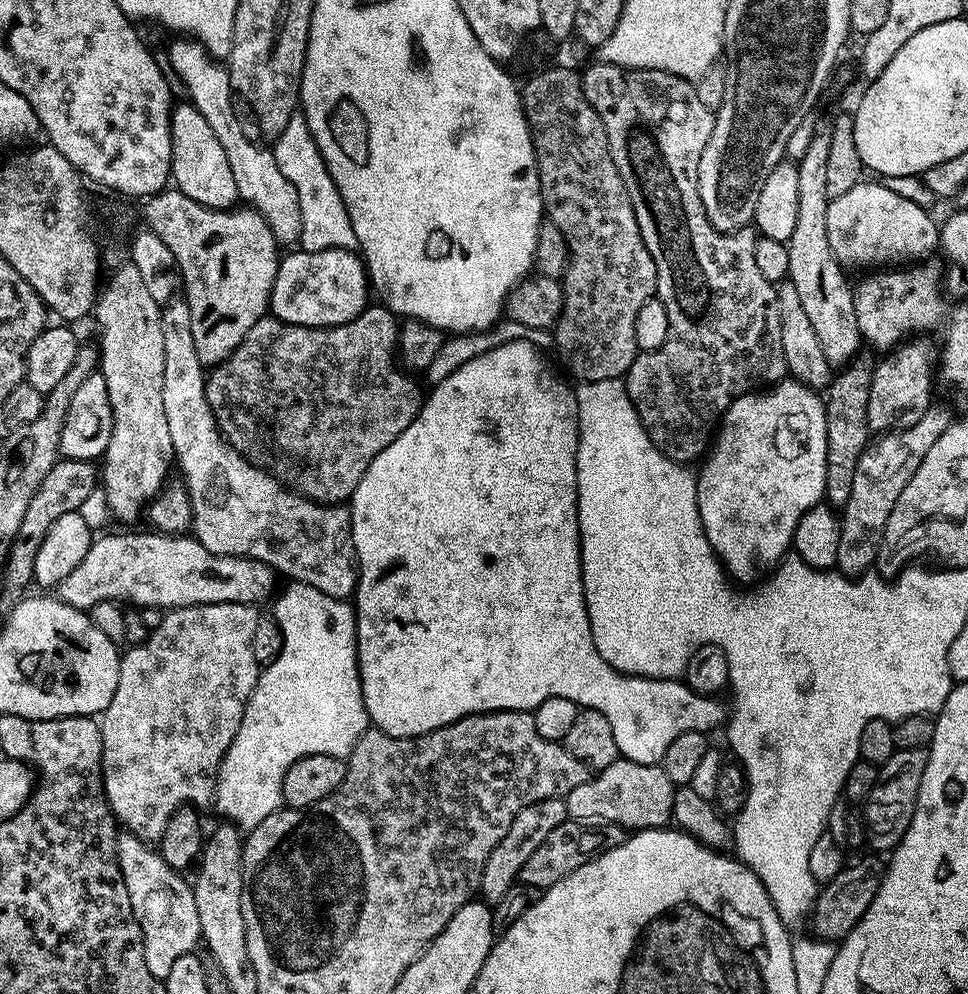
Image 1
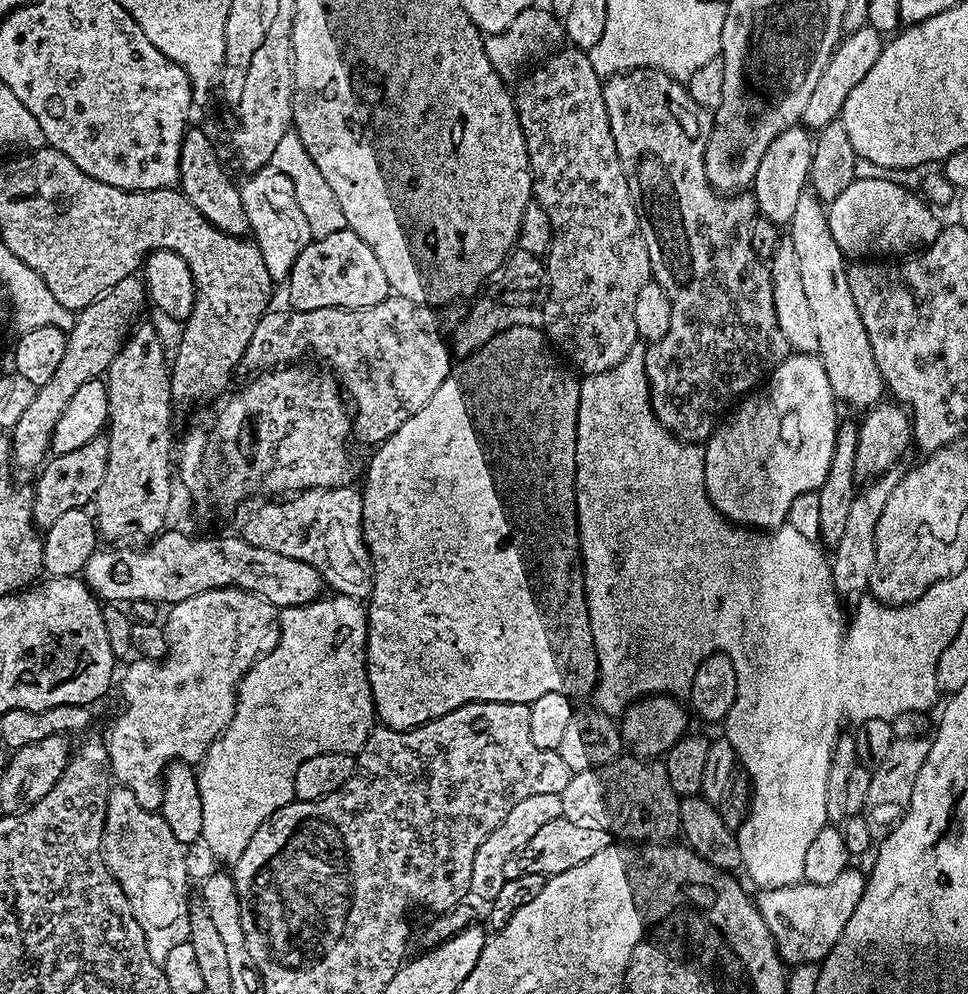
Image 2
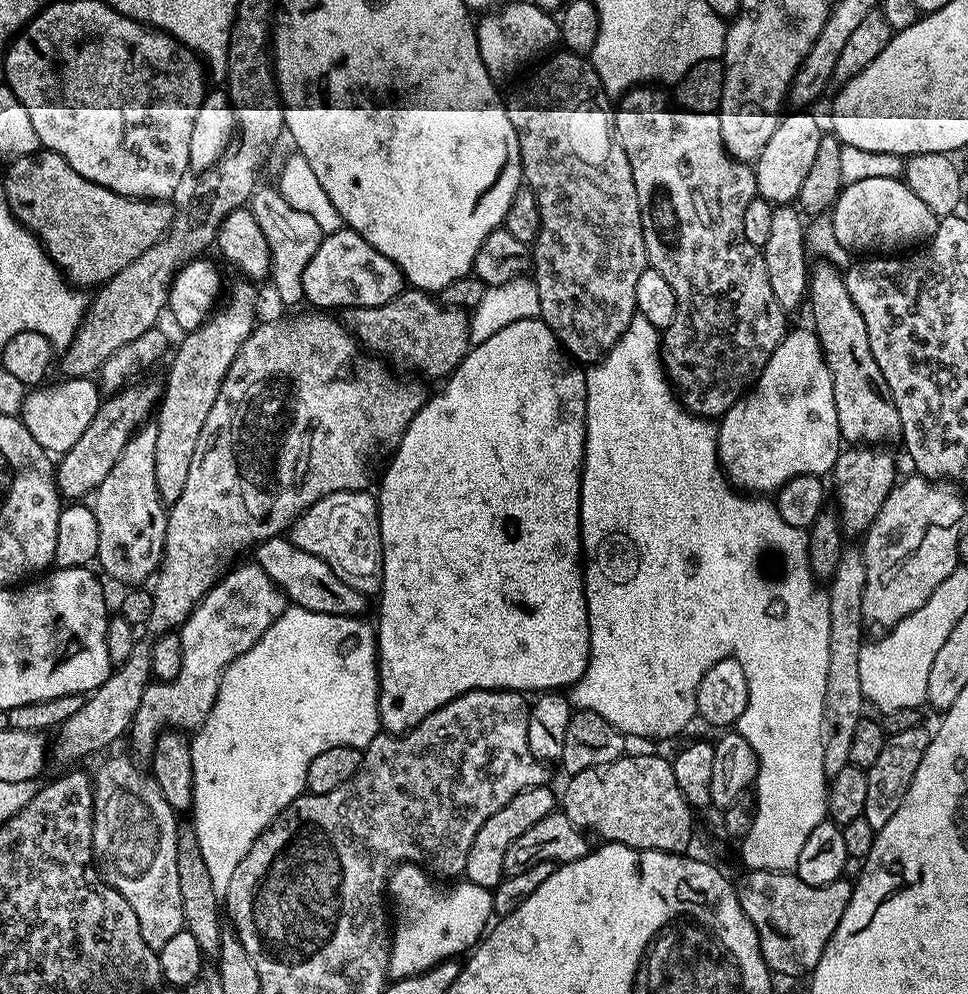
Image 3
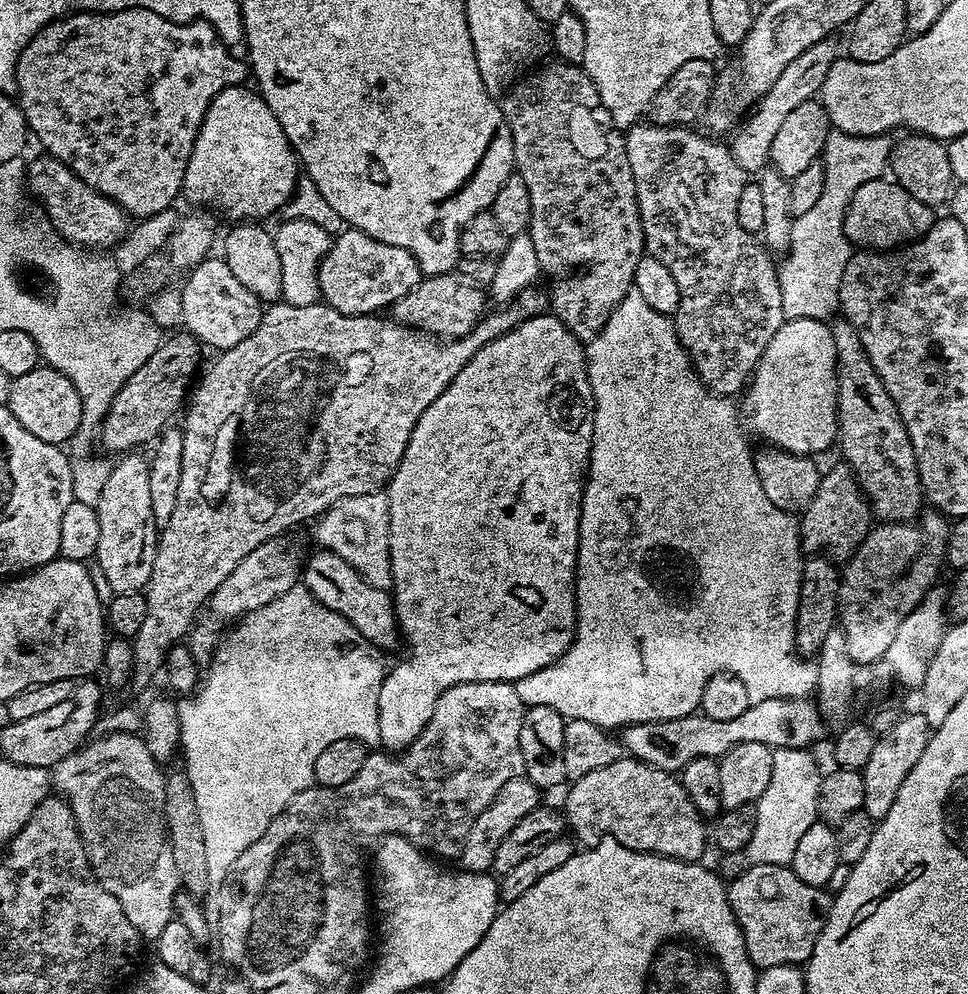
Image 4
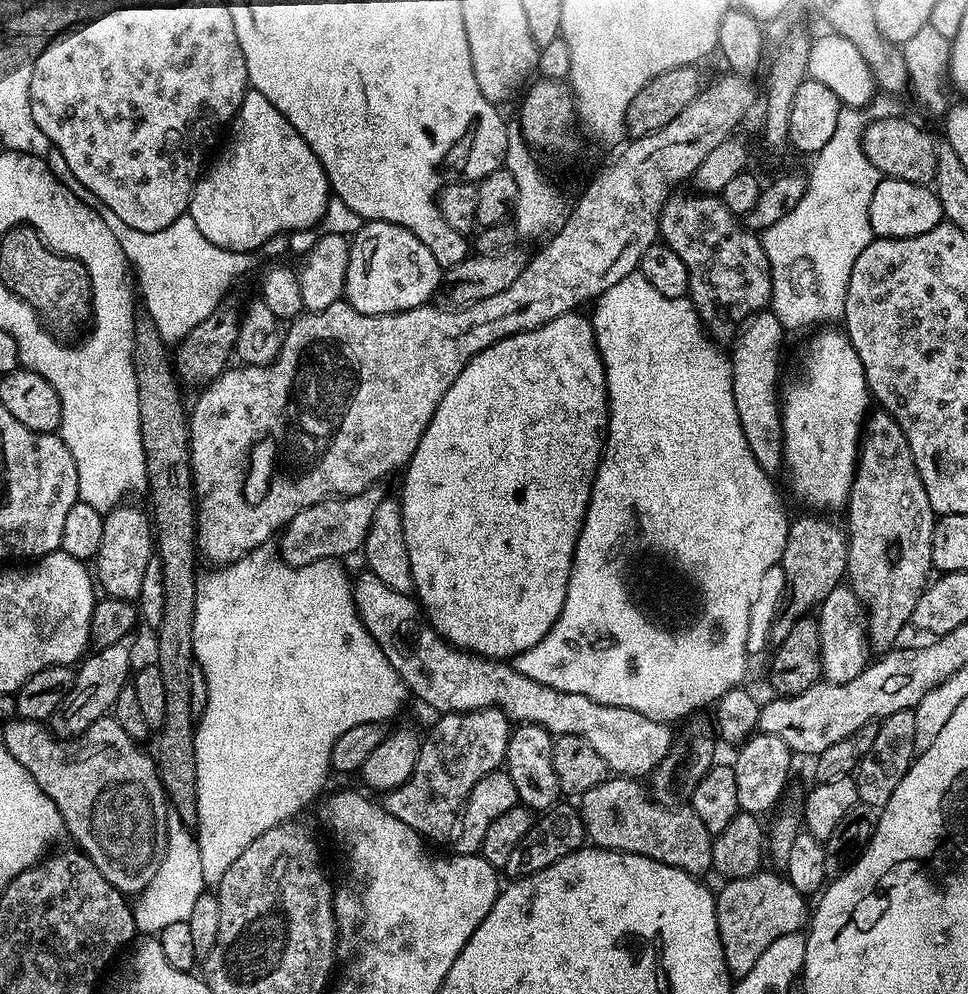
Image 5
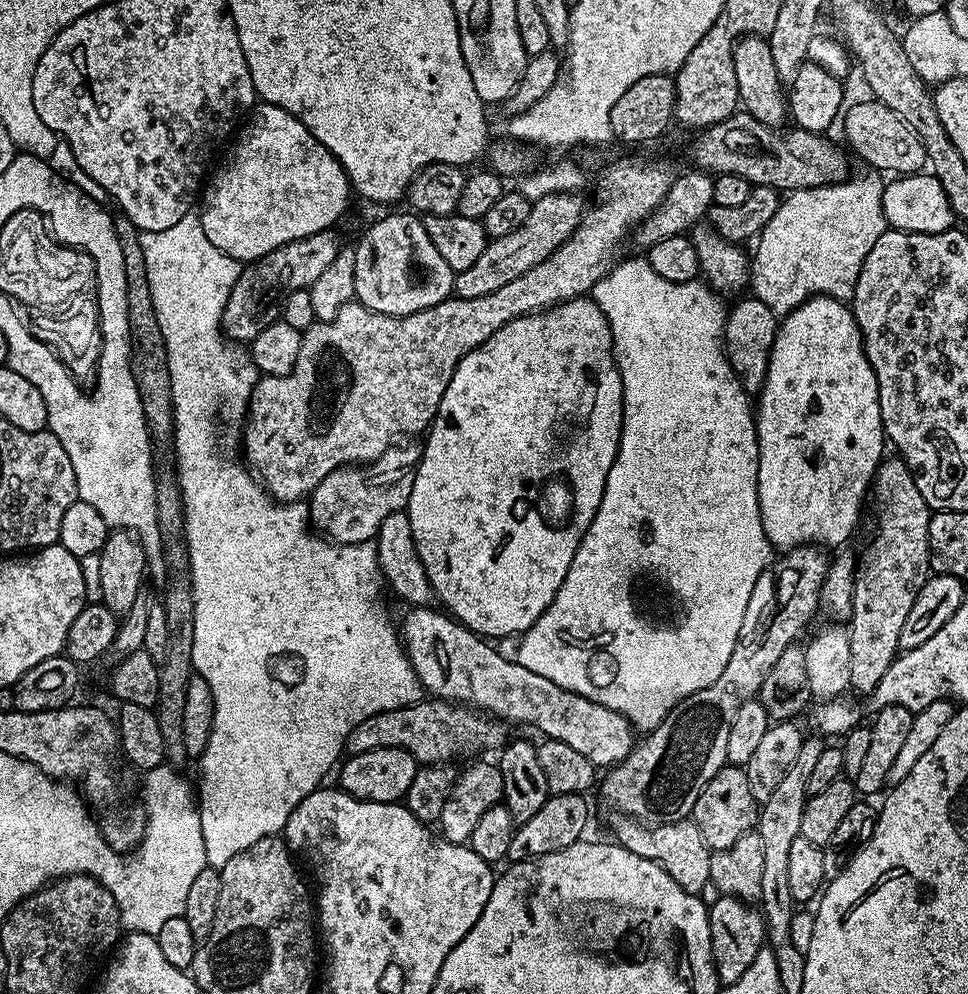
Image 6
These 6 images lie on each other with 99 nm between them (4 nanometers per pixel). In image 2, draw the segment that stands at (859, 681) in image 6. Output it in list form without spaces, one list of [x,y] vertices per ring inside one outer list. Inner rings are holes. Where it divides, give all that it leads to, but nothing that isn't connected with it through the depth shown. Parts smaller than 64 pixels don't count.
[[[806,190],[802,198],[798,198],[794,218],[786,225],[786,234],[792,239],[797,254],[807,305],[818,336],[817,353],[826,370],[826,378],[830,378],[830,390],[841,405],[849,404],[859,410],[874,407],[885,399],[884,379],[878,370],[878,362],[874,362],[874,350],[870,350],[870,338],[866,326],[862,326],[862,314],[858,314],[854,294],[850,294],[845,254],[838,242],[834,242],[834,234],[830,234],[825,201],[817,198],[815,192]]]

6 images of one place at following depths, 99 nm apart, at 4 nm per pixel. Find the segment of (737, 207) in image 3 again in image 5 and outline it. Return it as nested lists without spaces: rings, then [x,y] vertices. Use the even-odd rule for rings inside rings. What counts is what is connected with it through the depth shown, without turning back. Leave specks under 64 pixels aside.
[[[719,195],[669,196],[660,215],[659,239],[682,258],[688,275],[688,296],[713,340],[731,341],[742,325],[771,302],[771,270],[761,237],[726,210]]]

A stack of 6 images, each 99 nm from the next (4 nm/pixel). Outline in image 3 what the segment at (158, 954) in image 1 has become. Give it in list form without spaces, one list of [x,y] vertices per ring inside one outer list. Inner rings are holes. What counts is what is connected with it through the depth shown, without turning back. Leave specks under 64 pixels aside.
[[[112,756],[92,776],[92,855],[104,880],[138,914],[146,946],[159,950],[174,934],[185,931],[182,890],[178,890],[178,814],[151,775],[132,760]]]

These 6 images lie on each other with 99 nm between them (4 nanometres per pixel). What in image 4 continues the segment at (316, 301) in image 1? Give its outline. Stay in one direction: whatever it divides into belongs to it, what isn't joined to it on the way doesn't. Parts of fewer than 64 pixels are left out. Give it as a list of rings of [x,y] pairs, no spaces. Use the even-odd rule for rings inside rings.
[[[348,228],[333,239],[332,248],[318,269],[323,303],[347,316],[371,316],[391,309],[398,298],[410,294],[421,279],[420,264],[406,250],[378,242],[357,228]]]

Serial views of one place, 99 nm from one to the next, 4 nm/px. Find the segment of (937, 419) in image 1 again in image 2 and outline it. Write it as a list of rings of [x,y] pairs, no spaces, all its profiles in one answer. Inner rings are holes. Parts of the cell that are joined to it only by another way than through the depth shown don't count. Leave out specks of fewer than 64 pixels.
[[[893,470],[876,477],[875,480],[865,483],[859,489],[854,498],[846,527],[842,538],[831,553],[832,581],[836,592],[845,601],[856,602],[868,592],[870,574],[874,570],[874,546],[876,545],[876,531],[878,530],[878,518],[882,518],[882,509],[886,507],[886,501],[890,494],[894,494],[894,486],[899,482],[901,473]]]

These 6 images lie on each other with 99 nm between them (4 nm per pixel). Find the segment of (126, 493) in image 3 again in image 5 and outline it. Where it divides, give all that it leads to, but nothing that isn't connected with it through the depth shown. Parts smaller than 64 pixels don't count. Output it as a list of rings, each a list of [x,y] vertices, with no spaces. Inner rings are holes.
[[[124,502],[109,510],[104,516],[102,526],[102,546],[98,546],[98,554],[94,558],[94,576],[103,595],[114,599],[135,601],[142,589],[146,564],[153,553],[154,525],[145,509],[143,512],[142,509],[131,508],[128,502]]]

